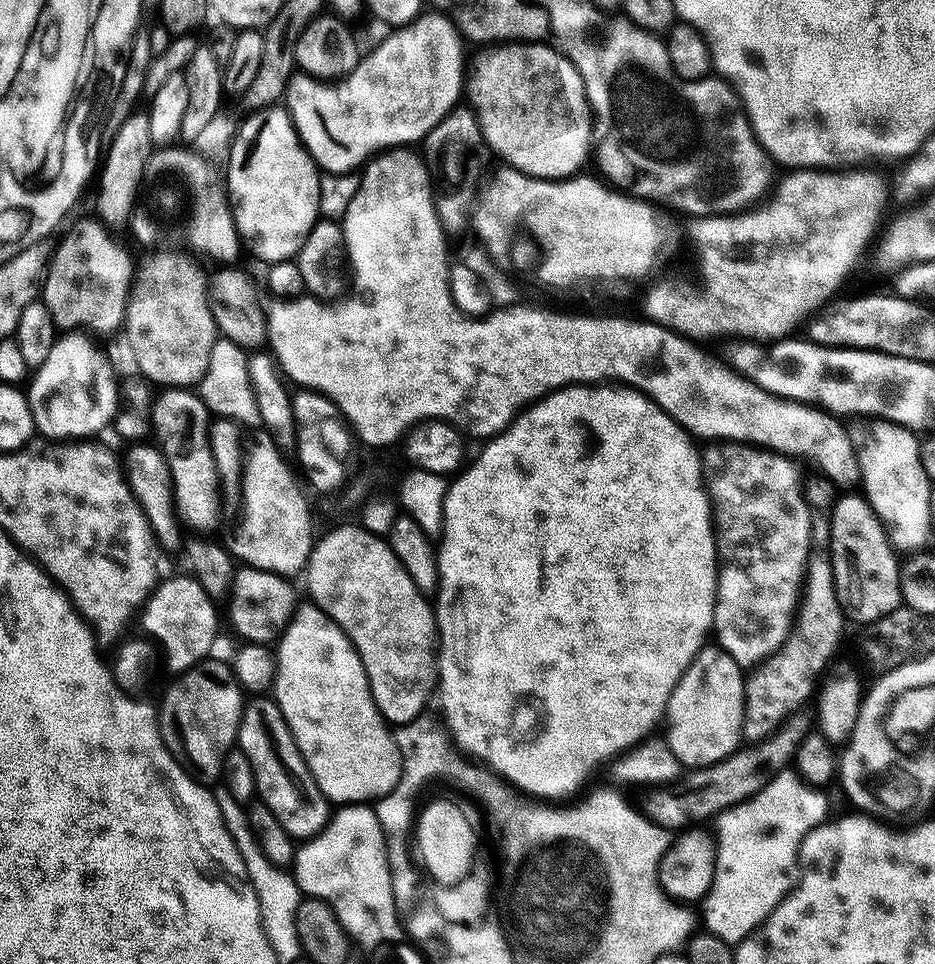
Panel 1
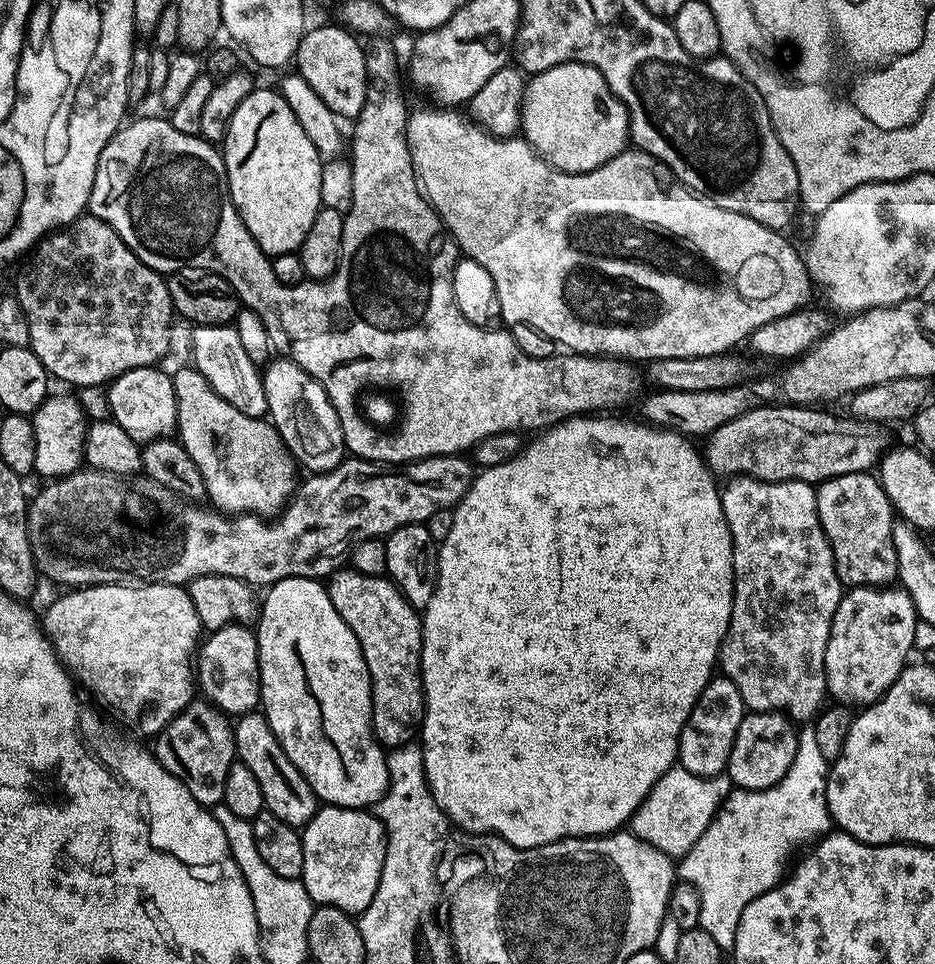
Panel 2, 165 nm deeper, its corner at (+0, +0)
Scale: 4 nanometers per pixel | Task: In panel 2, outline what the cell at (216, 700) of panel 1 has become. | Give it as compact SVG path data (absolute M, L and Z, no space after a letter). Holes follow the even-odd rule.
M196 698L171 720L167 736L169 745L155 749L156 759L184 783L199 804L215 806L221 803L226 774L230 774L232 761L237 759L233 721L207 699Z

